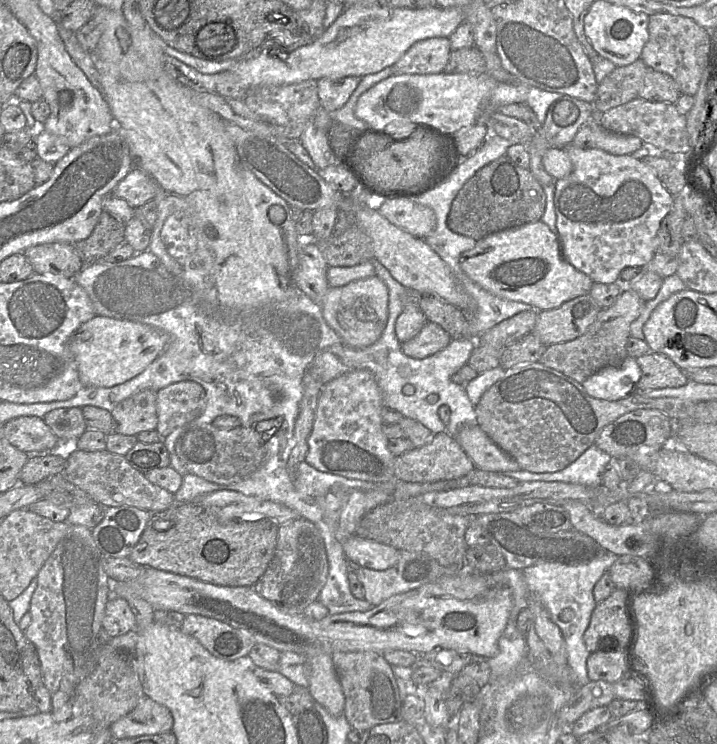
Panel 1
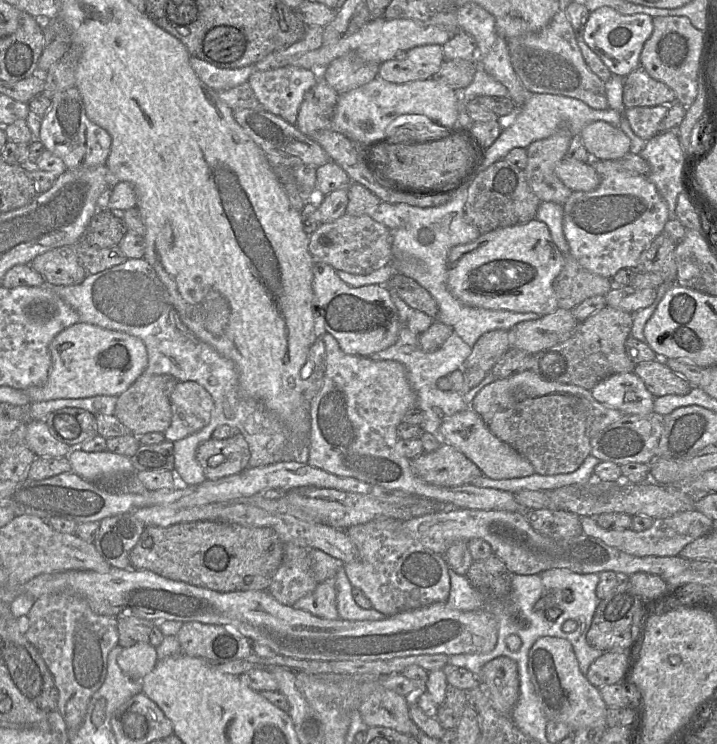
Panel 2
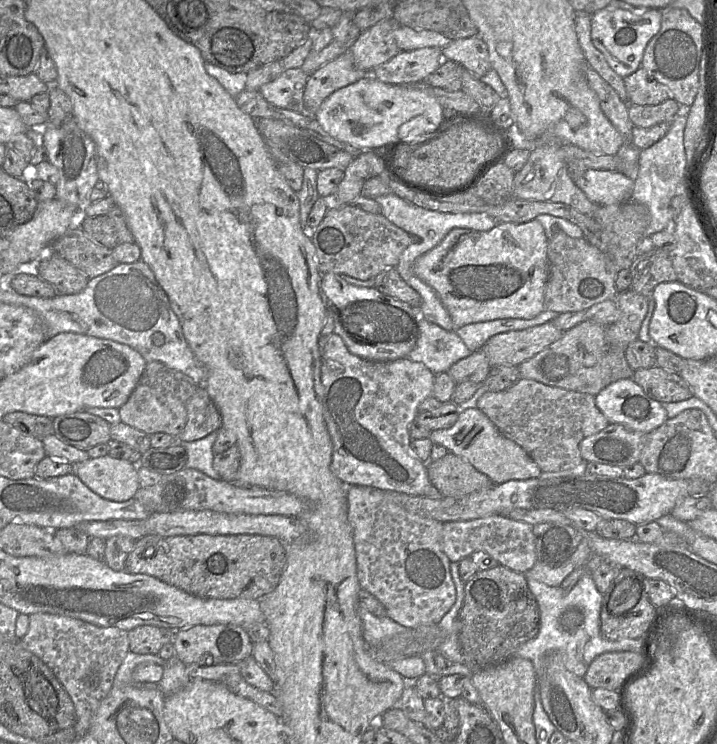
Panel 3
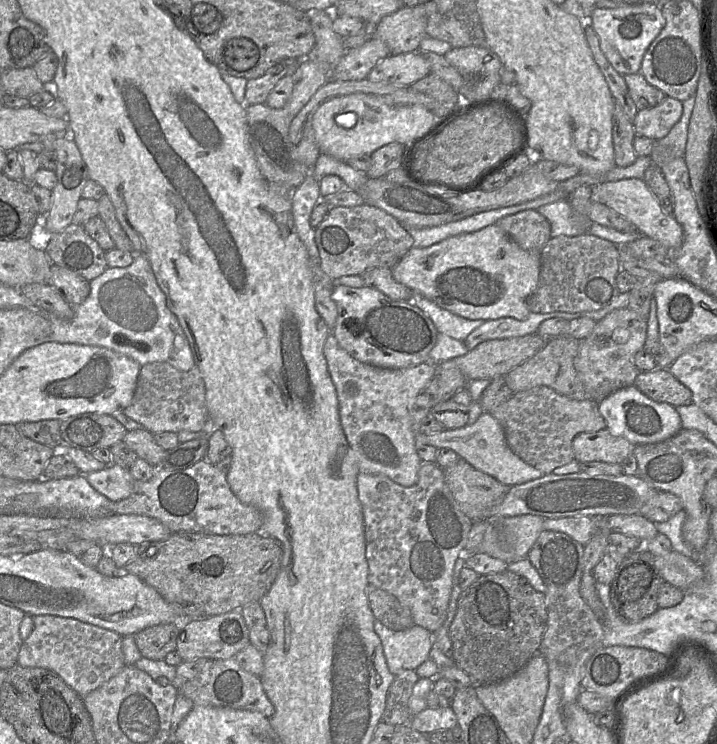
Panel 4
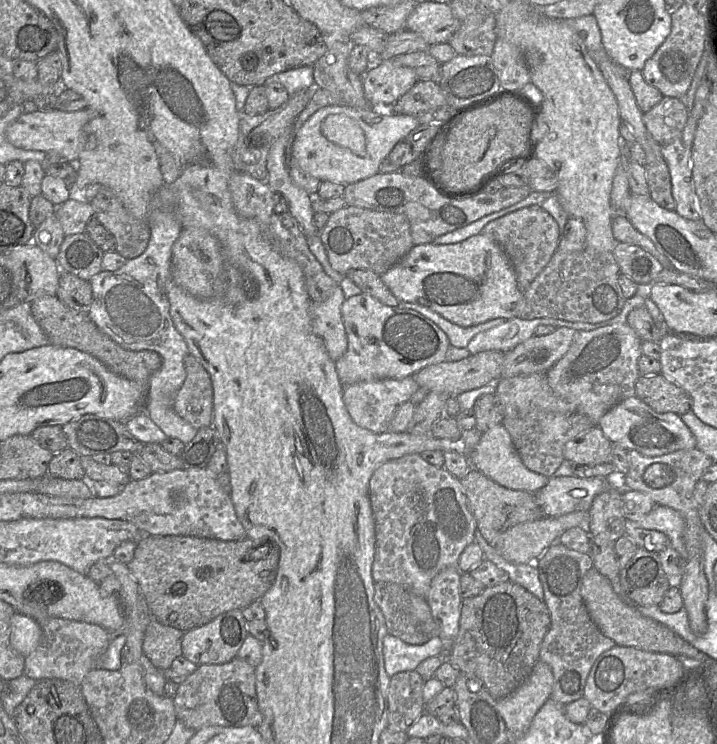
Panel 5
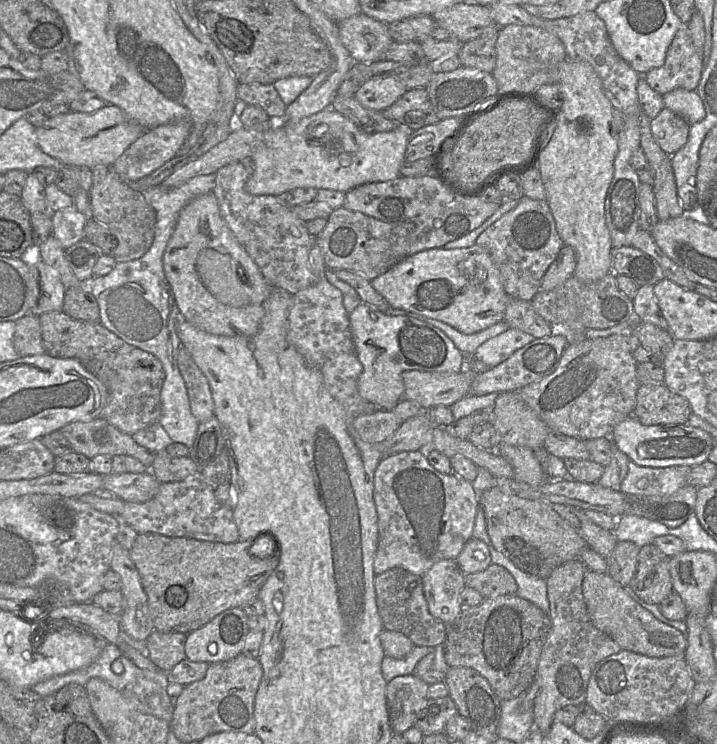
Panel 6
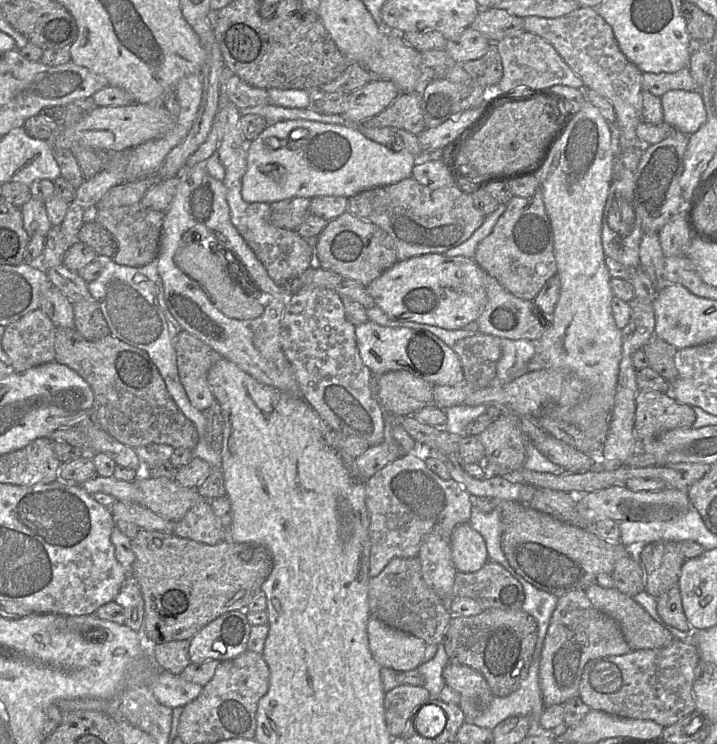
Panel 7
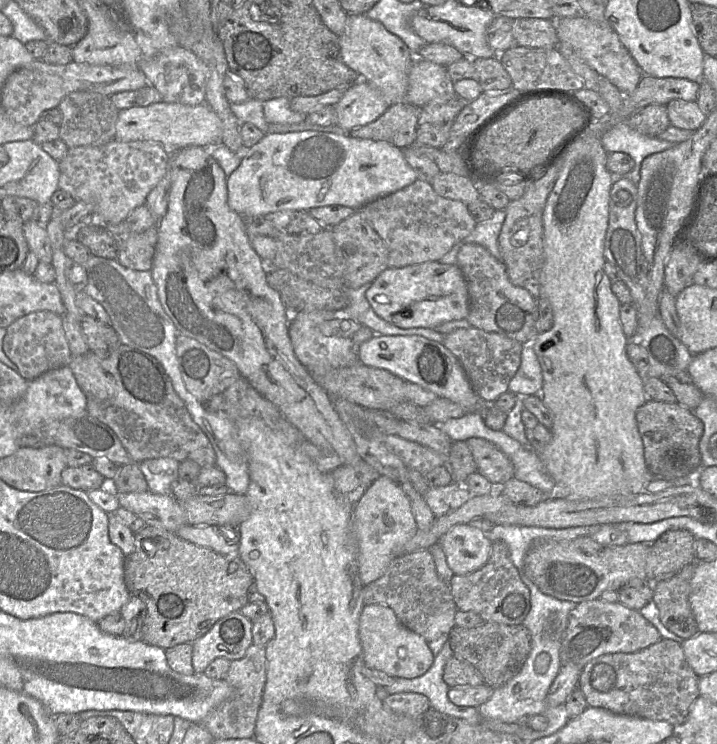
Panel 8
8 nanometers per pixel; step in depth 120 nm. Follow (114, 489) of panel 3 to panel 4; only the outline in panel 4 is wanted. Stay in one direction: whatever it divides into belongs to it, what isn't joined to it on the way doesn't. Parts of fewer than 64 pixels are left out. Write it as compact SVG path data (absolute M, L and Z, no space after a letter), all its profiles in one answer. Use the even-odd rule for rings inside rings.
M111 463L99 471L85 474L91 487L112 502L118 502L130 496L134 479L129 469Z

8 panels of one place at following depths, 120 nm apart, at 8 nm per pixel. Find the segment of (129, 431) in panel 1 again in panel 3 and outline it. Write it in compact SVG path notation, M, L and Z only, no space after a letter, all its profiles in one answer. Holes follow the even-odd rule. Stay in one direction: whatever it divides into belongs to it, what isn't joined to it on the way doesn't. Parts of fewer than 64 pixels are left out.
M157 361L149 362L127 402L119 408L121 422L148 435L167 433L178 438L187 422L186 403L198 386L182 372Z

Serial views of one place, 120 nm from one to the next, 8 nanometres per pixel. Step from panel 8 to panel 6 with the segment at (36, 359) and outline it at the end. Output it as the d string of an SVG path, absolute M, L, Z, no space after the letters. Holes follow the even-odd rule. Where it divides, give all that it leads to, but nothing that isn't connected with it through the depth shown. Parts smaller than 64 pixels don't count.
M29 313L15 323L13 344L20 358L45 354L39 316Z

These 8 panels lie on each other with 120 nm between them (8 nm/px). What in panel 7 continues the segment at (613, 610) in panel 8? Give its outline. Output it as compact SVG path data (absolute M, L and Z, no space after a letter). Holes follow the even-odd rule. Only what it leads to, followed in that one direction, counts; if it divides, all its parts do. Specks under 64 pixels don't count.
M574 590L560 596L540 659L539 682L545 708L562 705L579 696L582 674L589 661L624 655L631 651L618 622L595 608L584 590Z

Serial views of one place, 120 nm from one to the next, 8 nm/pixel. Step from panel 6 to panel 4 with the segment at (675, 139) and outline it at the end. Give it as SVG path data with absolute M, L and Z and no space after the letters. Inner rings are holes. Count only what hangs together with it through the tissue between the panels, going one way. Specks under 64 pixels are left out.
M666 96L660 104L649 109L638 110L632 121L635 135L660 140L679 121L682 112L682 102Z

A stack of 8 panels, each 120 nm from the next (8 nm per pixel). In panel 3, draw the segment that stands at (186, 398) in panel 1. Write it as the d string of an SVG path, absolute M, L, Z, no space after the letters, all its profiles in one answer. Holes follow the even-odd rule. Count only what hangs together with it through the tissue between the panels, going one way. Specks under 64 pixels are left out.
M199 385L186 403L187 422L180 441L196 441L222 428L222 417L204 386Z

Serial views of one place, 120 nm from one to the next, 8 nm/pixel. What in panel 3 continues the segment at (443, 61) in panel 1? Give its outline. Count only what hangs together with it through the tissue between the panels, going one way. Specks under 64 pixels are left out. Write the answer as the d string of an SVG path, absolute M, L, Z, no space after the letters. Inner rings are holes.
M439 48L400 51L389 61L375 67L370 74L387 84L422 84L442 61L442 52Z

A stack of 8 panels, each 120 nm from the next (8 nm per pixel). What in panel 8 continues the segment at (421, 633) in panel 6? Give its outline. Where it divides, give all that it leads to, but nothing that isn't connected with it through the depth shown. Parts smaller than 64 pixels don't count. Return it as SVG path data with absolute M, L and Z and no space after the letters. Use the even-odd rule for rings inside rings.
M418 550L395 558L380 578L363 587L362 597L365 606L376 604L392 609L405 627L421 635L427 643L449 633L455 626L458 608L450 585L437 574L430 550Z

